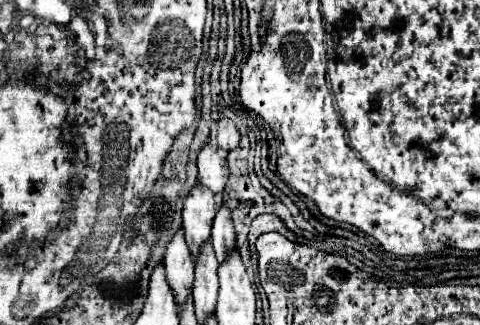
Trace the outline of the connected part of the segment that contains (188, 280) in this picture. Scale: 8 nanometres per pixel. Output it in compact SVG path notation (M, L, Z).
M182 226L176 230L172 240L166 244L164 254L166 278L174 290L174 298L178 306L192 294L192 274L194 274L194 258L184 240Z

